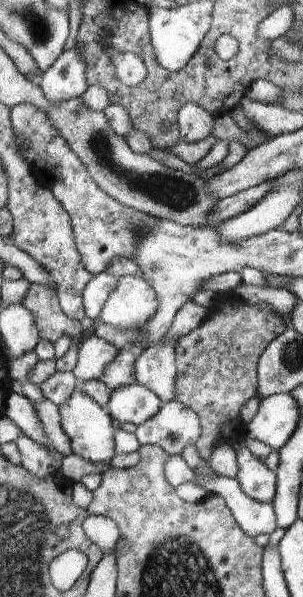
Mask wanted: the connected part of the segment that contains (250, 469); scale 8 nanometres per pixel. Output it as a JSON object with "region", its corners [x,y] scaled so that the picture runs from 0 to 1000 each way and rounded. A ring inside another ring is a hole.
{"region":[[[812,737],[776,739],[766,747],[782,767],[782,809],[828,836],[894,846],[911,827],[908,791],[838,765]]]}

